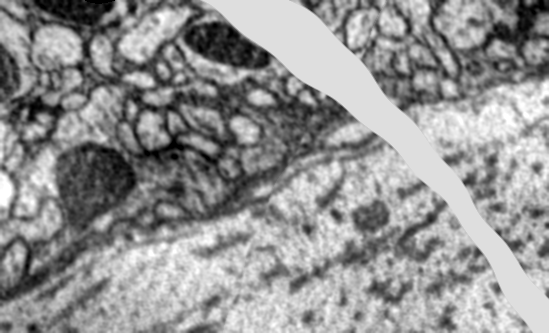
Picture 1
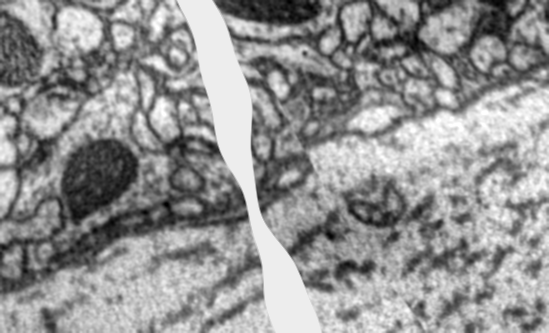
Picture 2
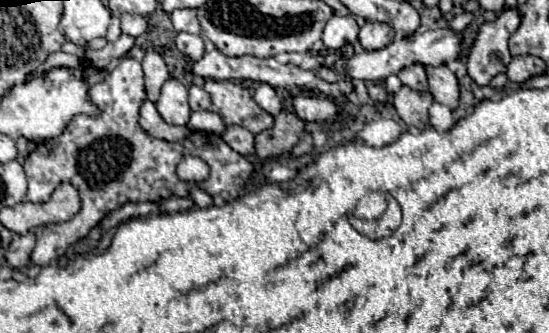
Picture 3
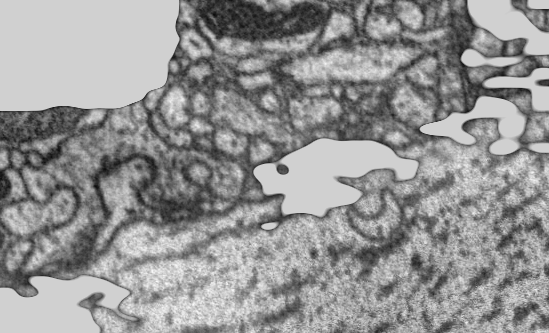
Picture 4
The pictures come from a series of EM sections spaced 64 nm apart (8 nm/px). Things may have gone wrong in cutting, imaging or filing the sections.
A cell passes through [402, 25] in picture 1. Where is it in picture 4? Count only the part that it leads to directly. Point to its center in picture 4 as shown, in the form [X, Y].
[379, 28]

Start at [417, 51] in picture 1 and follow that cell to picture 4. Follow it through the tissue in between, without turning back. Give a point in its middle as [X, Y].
[423, 73]

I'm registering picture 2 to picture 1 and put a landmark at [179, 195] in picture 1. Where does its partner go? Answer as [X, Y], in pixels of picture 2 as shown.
[190, 185]

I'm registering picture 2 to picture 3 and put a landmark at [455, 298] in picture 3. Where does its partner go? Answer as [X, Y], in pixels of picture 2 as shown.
[473, 281]

